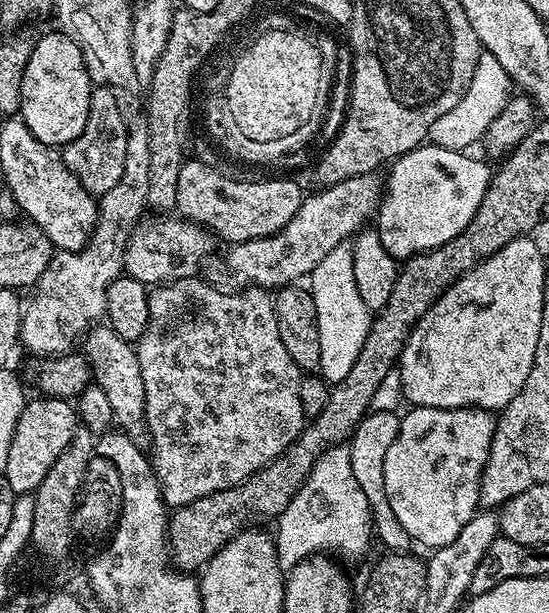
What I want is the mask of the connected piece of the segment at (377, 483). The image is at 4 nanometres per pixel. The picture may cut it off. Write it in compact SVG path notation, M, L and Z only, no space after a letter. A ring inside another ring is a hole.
M373 411L357 424L356 430L350 436L348 446L351 455L351 471L367 499L371 513L372 528L376 538L390 554L408 555L414 548L413 539L407 529L399 523L395 511L391 509L390 498L386 493L386 481L383 477L383 465L386 463L387 451L398 436L401 421L396 412Z

